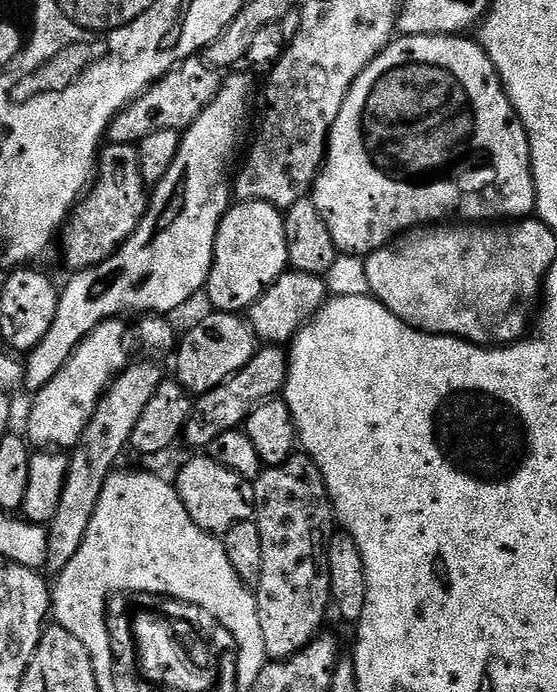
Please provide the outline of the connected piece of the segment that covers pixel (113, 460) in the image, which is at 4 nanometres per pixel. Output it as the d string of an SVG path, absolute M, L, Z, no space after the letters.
M133 362L128 365L125 372L120 373L119 376L113 379L112 383L109 384L107 392L100 397L98 406L94 410L94 418L90 418L90 422L86 426L86 430L82 434L82 438L76 444L76 447L71 449L70 459L68 461L68 477L64 483L64 489L62 490L62 498L58 502L58 510L54 514L52 523L47 525L48 530L48 561L46 563L47 571L52 571L52 574L59 574L62 569L70 562L70 558L74 558L74 554L78 554L78 546L82 546L82 538L86 538L86 530L90 526L90 518L94 518L94 506L98 506L98 498L102 498L102 486L106 482L106 478L111 474L112 471L117 467L116 464L120 460L120 455L123 454L124 448L126 449L131 445L132 435L134 434L134 426L138 426L138 418L142 416L142 410L146 410L146 406L150 403L150 398L154 398L154 390L158 390L158 386L166 378L166 372L163 372L156 364L140 364L144 362Z

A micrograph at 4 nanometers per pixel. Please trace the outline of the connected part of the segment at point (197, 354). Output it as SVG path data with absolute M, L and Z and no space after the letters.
M215 310L209 311L209 313L209 316L202 317L185 336L181 335L179 337L178 347L175 349L175 352L177 352L174 376L189 394L199 394L214 390L214 386L226 382L235 372L241 372L246 366L246 362L250 362L250 358L254 358L258 347L256 331L243 315Z

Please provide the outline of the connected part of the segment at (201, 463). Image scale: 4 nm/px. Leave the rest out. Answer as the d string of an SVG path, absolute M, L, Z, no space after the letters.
M196 454L193 460L188 460L180 468L180 473L174 477L176 493L182 498L182 506L186 506L186 514L194 518L194 522L203 532L223 534L243 520L251 520L254 516L254 501L252 488L226 466L218 466L207 454Z

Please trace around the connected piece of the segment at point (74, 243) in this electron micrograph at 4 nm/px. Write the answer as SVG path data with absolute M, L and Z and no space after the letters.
M105 143L98 153L98 175L90 191L72 209L62 229L64 260L72 270L97 268L106 262L142 222L150 199L137 145Z

